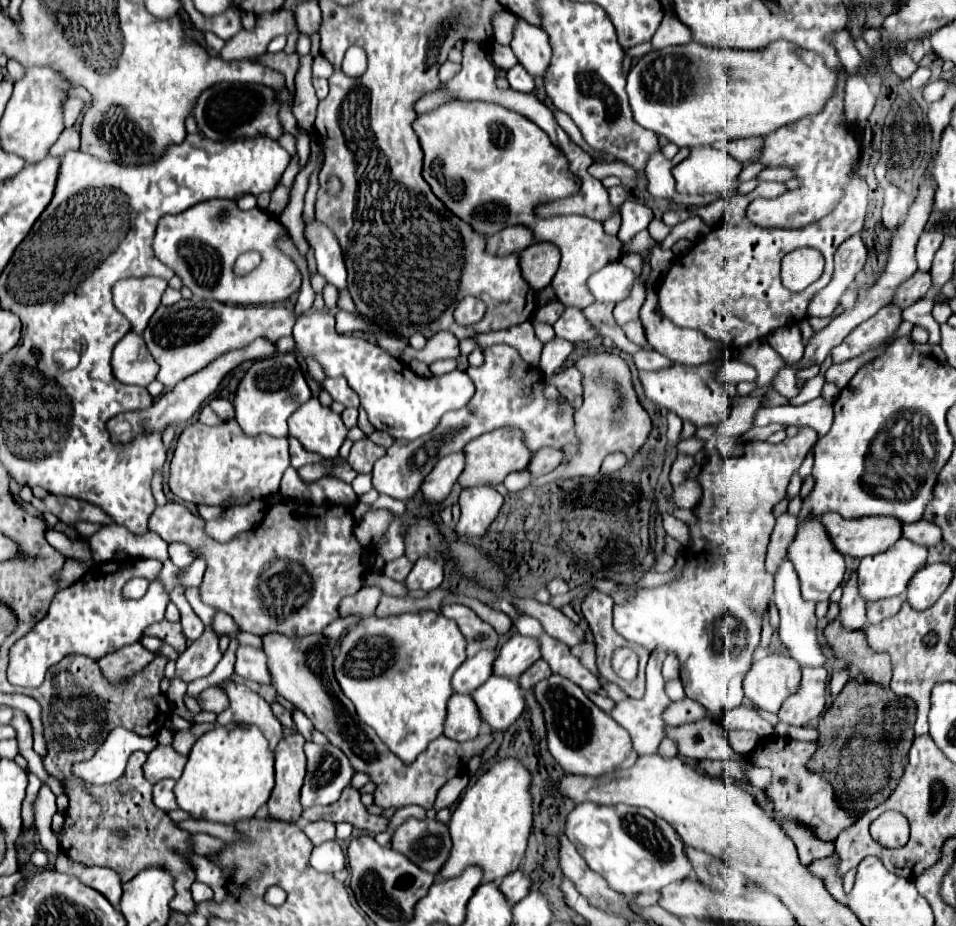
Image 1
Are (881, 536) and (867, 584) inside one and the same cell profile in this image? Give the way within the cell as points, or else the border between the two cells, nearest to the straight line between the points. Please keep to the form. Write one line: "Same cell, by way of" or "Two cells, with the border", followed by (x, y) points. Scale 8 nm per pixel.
Two cells, with the border (861, 559), (865, 558), (866, 556), (873, 556), (874, 554), (881, 554), (882, 552), (888, 551), (888, 548), (891, 548), (902, 537)

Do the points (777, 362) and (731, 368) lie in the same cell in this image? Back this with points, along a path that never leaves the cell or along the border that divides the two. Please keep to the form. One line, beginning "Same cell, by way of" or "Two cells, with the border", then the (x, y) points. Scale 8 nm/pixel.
Two cells, with the border (736, 356), (742, 362), (745, 362), (746, 364), (749, 364), (750, 366), (753, 366), (756, 369), (757, 378), (755, 382)

